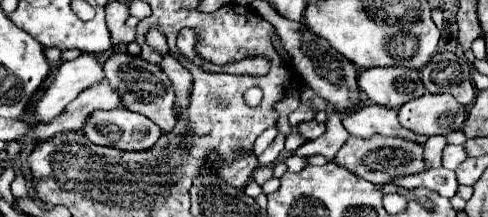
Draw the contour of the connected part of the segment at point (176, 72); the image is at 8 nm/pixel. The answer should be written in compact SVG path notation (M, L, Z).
M172 55L166 57L164 69L166 69L166 73L168 73L168 77L170 77L170 81L172 81L174 89L176 89L176 111L180 113L186 107L186 103L188 103L188 93L190 93L192 77Z

